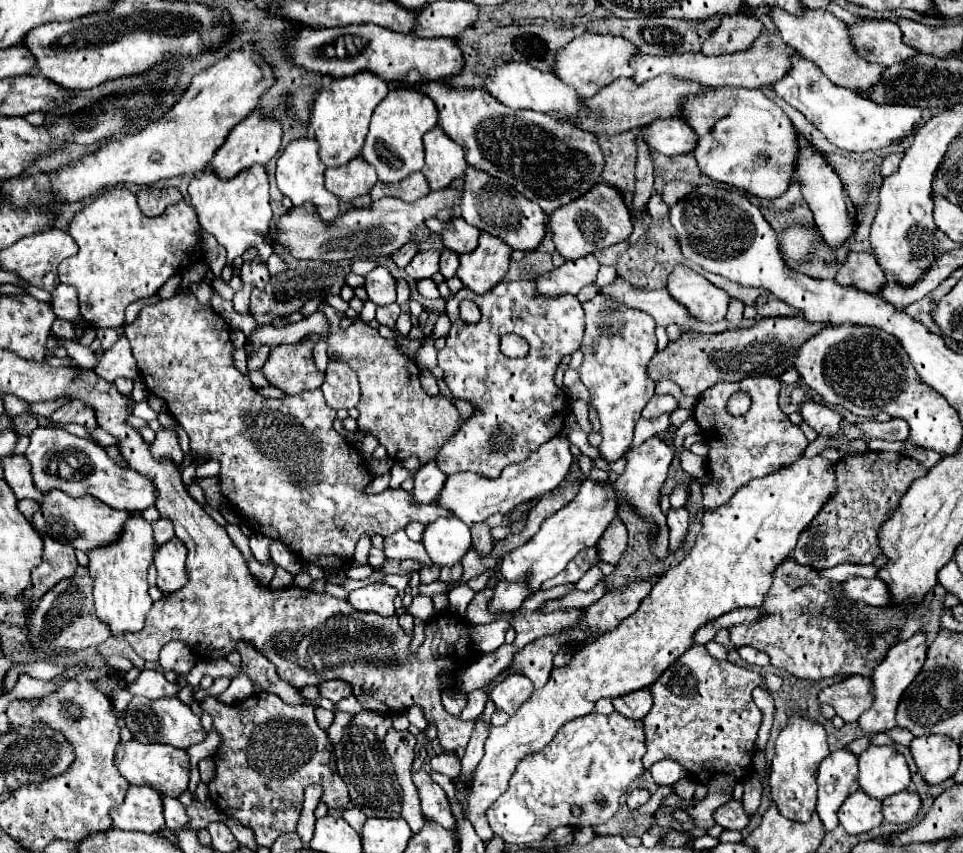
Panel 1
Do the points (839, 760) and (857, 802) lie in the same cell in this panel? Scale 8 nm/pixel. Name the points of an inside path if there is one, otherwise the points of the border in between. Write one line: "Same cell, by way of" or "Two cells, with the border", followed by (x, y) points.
Two cells, with the border (839, 824), (838, 811), (840, 810), (842, 803), (844, 803), (844, 801), (852, 793), (856, 793), (856, 791), (860, 789)

